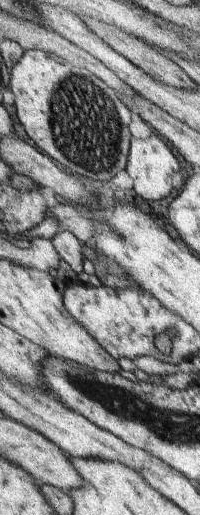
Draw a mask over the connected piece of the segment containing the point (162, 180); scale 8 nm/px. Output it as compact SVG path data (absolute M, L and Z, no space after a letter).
M153 133L149 139L131 138L126 171L133 179L133 189L137 197L143 197L147 201L157 201L167 197L173 191L171 179L175 173L179 173L180 169L172 148L157 133Z

